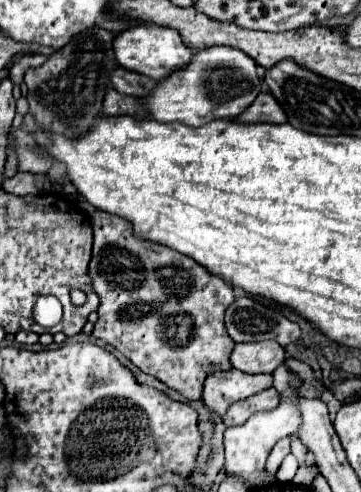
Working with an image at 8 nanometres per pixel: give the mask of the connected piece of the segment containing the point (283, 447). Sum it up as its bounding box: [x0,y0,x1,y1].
[267,437,291,474]

